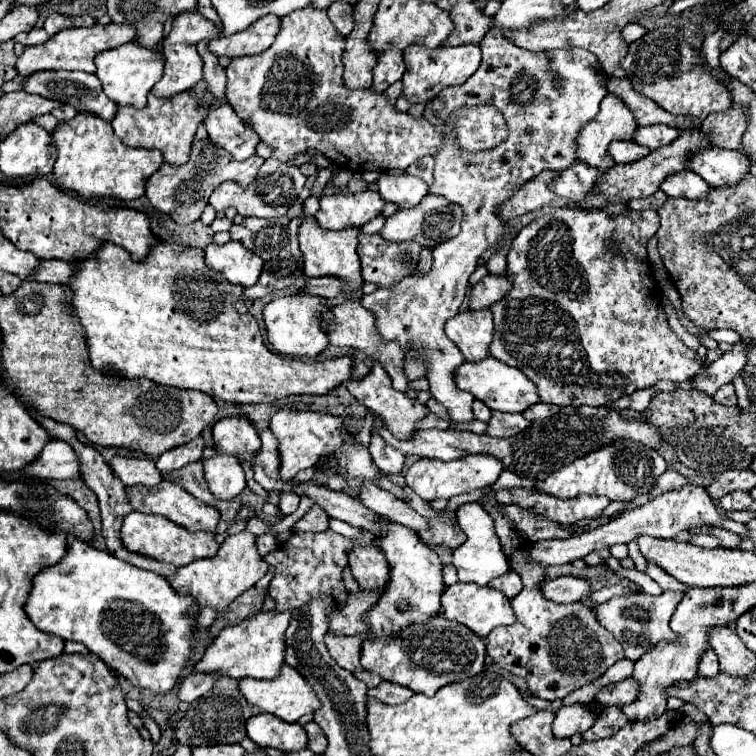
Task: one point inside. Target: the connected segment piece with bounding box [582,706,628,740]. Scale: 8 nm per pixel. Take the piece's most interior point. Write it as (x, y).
(612, 719)

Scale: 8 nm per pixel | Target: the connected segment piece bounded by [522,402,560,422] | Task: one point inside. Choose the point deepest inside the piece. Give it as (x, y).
(539, 411)

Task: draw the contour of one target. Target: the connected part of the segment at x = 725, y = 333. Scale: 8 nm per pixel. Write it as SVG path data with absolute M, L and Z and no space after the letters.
M714 330L714 332L710 332L708 336L710 336L712 340L716 340L716 342L728 342L728 344L736 344L736 342L740 340L740 336L734 334L732 330Z

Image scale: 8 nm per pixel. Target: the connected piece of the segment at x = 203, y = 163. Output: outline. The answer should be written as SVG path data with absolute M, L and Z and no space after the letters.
M206 138L206 140L192 144L192 154L186 164L170 166L168 162L164 162L162 168L148 178L146 198L158 212L168 214L176 224L192 224L194 220L200 218L200 214L202 214L204 206L208 204L208 198L216 186L220 186L226 180L234 180L242 188L248 188L248 184L256 178L262 164L264 164L264 160L256 154L244 162L236 162L228 152L220 150L216 144L208 142L208 138Z

